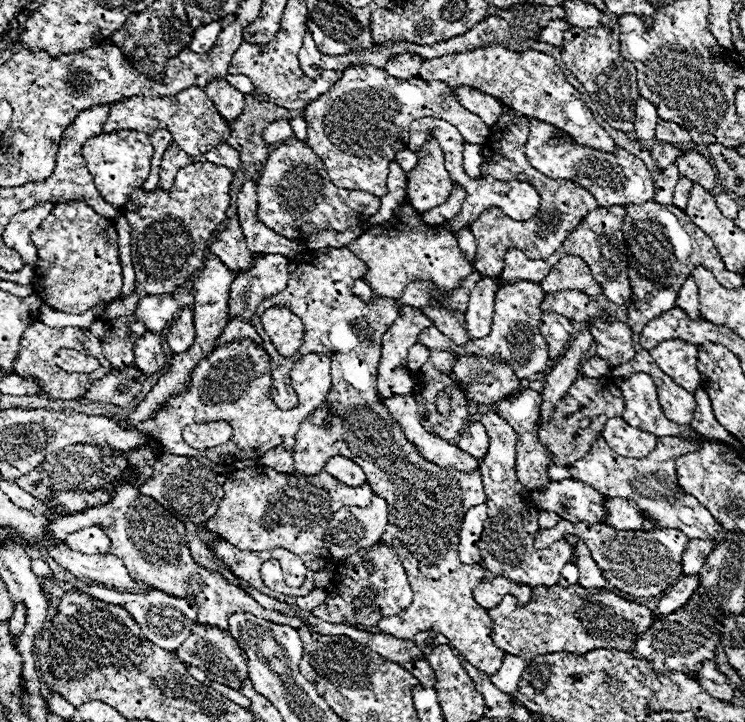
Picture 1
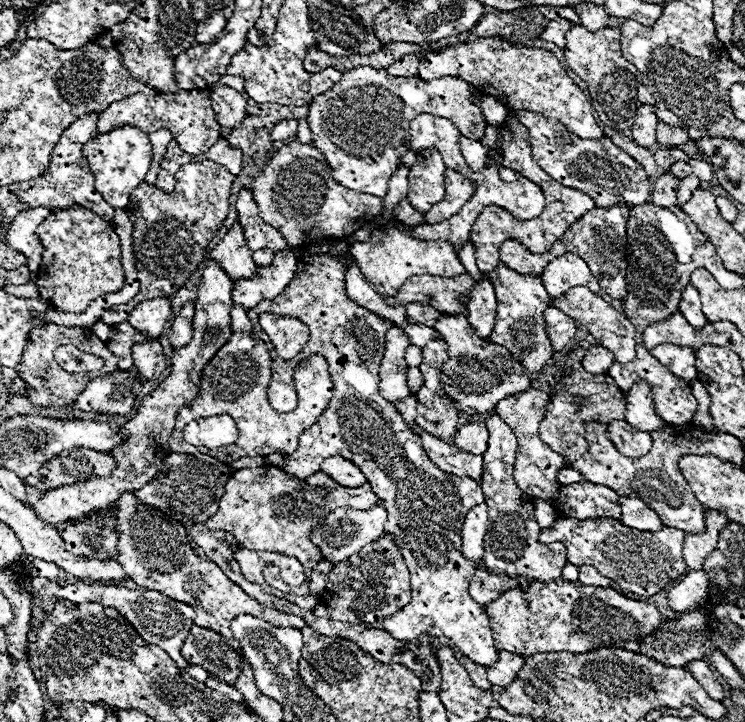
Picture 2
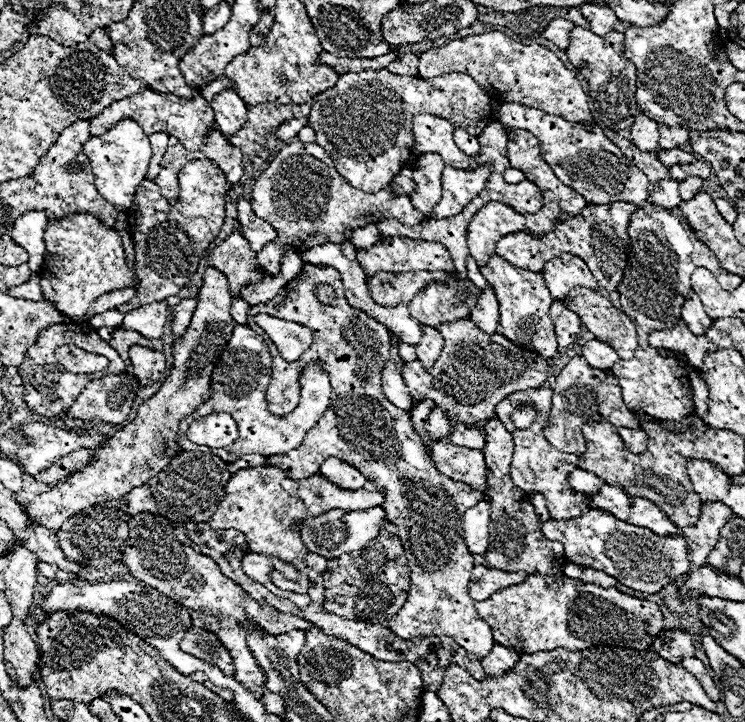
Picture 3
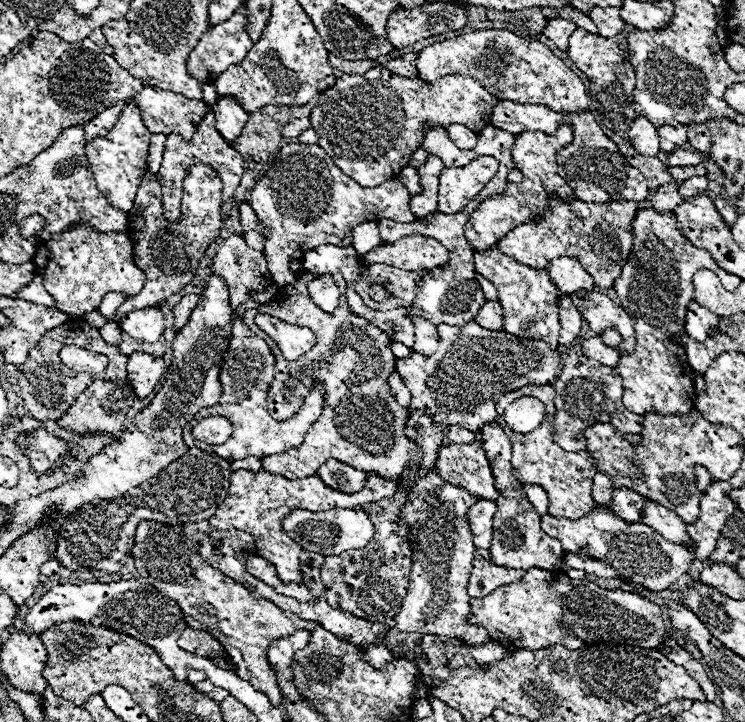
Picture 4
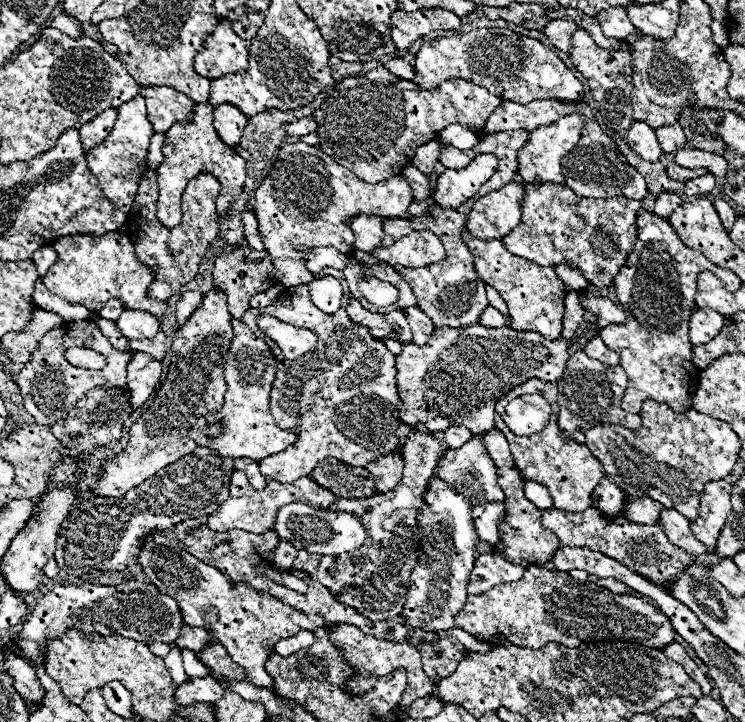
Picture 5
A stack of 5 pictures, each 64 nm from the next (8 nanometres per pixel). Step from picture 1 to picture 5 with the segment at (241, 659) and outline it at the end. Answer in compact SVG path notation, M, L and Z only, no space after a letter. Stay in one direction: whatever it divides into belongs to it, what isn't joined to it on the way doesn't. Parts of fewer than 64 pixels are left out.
M182 626L182 632L176 638L176 644L180 648L190 648L194 652L200 652L212 638L202 630L202 628L190 628L190 626Z

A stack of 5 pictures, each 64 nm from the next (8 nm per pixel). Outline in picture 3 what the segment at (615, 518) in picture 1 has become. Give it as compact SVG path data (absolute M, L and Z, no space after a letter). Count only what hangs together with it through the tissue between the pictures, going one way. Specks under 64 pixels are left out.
M636 498L632 502L632 516L628 522L650 528L652 532L656 532L660 536L680 534L680 528L676 524L672 524L672 520L654 502L650 502L646 498Z

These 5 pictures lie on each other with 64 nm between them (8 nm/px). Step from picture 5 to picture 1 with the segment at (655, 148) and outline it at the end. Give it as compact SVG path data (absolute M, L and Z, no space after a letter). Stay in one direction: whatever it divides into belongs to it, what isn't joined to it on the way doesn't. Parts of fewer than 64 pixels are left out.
M644 98L636 100L636 120L634 120L634 136L642 142L652 142L656 132L658 112L656 106Z

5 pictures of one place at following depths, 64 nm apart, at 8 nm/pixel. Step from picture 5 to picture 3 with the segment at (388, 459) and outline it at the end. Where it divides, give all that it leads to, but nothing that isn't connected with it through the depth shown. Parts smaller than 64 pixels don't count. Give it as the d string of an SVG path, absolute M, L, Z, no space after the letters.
M258 466L258 468L246 468L232 474L230 482L226 484L226 496L218 506L218 512L208 520L210 528L214 530L228 530L236 528L246 534L246 540L250 544L250 550L264 556L274 556L286 564L292 564L298 568L300 578L298 582L290 582L286 578L278 578L274 582L282 590L294 590L294 592L306 592L308 590L308 568L304 564L304 554L308 552L304 542L300 540L300 534L292 530L292 522L296 518L308 518L318 516L322 512L334 510L334 508L348 508L348 510L368 510L374 506L382 506L384 496L374 486L374 482L366 482L360 490L340 490L332 482L324 480L322 476L310 476L306 480L290 480L282 470L270 468L270 466Z

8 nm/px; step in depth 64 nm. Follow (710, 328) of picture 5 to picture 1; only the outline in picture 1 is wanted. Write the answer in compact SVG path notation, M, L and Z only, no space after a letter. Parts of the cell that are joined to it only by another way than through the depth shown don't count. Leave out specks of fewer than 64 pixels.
M692 276L686 278L686 282L682 284L680 292L678 292L678 300L676 300L676 306L682 308L686 314L692 316L692 320L700 320L700 302L698 302L698 288L696 288L696 282L692 280Z

